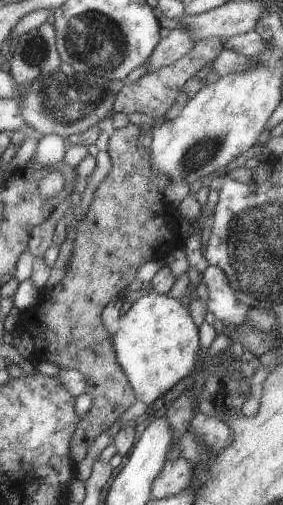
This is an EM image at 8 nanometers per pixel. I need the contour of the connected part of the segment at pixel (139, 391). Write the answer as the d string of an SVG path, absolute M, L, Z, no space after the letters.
M154 292L139 297L126 313L119 316L112 339L117 363L127 375L134 400L147 407L187 377L195 367L198 329L179 299Z

